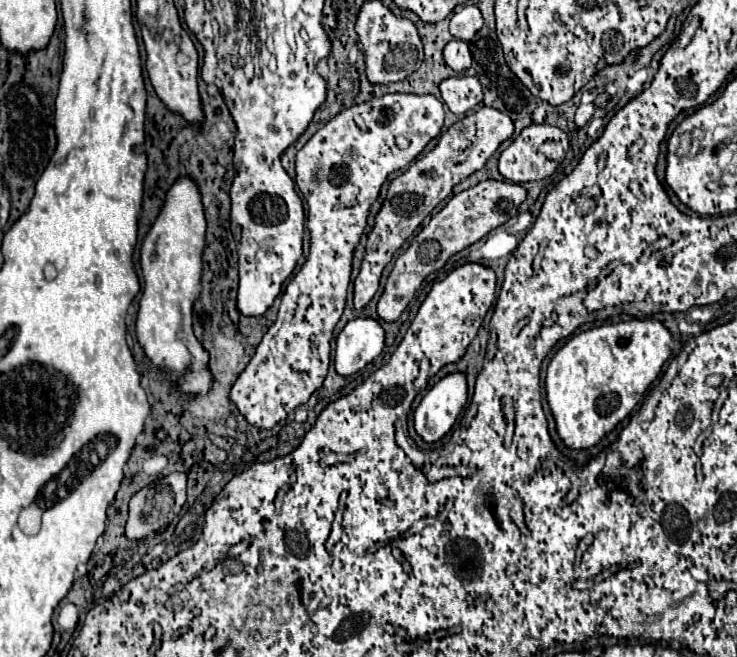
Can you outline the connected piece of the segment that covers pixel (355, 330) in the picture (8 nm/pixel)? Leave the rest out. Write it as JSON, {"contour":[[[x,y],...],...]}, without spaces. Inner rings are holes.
{"contour":[[[352,319],[336,339],[336,373],[342,377],[354,375],[384,349],[384,329],[374,319]]]}

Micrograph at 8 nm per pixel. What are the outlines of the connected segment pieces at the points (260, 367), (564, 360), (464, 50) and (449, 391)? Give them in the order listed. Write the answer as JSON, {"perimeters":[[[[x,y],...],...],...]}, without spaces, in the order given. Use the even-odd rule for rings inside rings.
{"perimeters":[[[[390,93],[360,105],[352,105],[350,109],[338,113],[330,123],[316,131],[314,137],[298,151],[296,183],[308,203],[310,255],[304,267],[288,283],[274,325],[262,337],[248,367],[240,373],[238,381],[230,391],[230,399],[236,403],[238,411],[246,417],[250,425],[258,429],[272,429],[276,423],[286,419],[292,409],[304,405],[310,399],[310,395],[322,387],[322,381],[326,379],[330,365],[332,333],[346,307],[348,285],[352,275],[352,257],[366,229],[372,203],[378,199],[388,175],[410,165],[422,153],[422,149],[440,133],[442,125],[444,105],[434,95]],[[396,139],[402,139],[404,145],[398,145]]],[[[654,319],[592,327],[556,351],[546,373],[546,401],[562,443],[572,451],[594,447],[644,397],[672,355],[670,331]]],[[[452,41],[450,45],[444,47],[444,61],[458,73],[470,69],[472,65],[472,55],[470,49],[464,41]]],[[[452,373],[440,379],[414,411],[414,429],[426,441],[440,441],[456,423],[468,401],[464,373]]]]}

